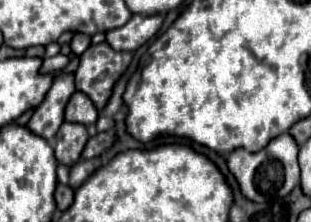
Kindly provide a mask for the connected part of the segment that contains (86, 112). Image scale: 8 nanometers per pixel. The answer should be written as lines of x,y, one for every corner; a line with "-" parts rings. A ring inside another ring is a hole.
74,92
66,106
66,120
78,124
94,124
98,118
98,110
92,100
84,92

